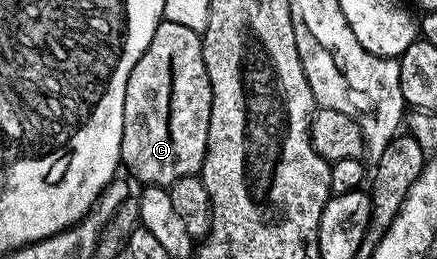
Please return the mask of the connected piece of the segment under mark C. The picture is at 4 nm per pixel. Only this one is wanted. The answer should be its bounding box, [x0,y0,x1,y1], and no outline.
[121,19,212,187]

